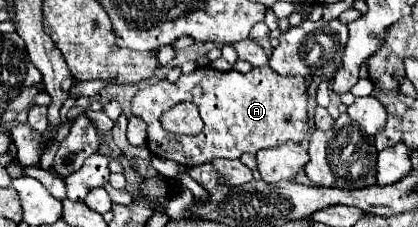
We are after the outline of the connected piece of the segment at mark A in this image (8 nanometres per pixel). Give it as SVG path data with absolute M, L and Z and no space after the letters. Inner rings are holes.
M269 65L255 67L249 73L197 67L193 73L181 75L177 83L163 79L157 85L139 89L133 97L133 115L139 115L147 123L147 147L153 155L173 159L185 167L195 167L215 157L239 159L243 153L255 155L259 149L277 147L287 141L301 143L309 131L307 101L305 77L281 77L273 73ZM181 101L191 101L199 107L205 123L201 133L175 135L161 127L161 113Z

